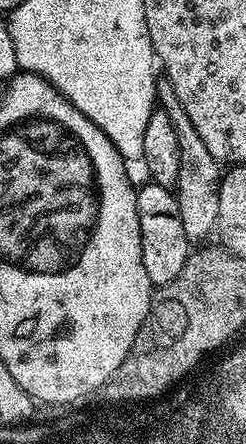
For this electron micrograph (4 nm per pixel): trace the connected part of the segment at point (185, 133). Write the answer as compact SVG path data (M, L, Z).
M161 77L155 83L156 104L169 116L169 121L176 130L177 147L180 150L180 166L177 173L177 181L174 190L178 201L178 208L181 214L181 225L189 241L203 239L210 232L216 230L220 213L220 181L223 173L221 165L217 159L209 153L205 146L205 141L197 133L189 115L181 105L180 98L177 97L176 90L166 77Z

